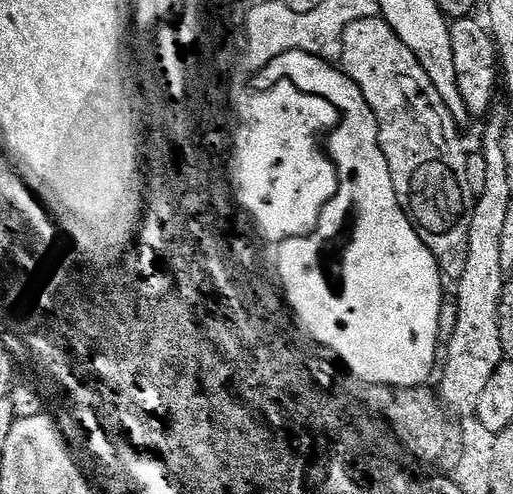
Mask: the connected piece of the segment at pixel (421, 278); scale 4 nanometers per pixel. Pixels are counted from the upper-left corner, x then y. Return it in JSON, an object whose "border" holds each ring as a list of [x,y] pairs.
{"border":[[[292,50],[291,52],[287,52],[283,56],[279,56],[275,60],[271,60],[271,64],[267,64],[262,70],[256,75],[257,77],[257,86],[261,86],[264,88],[265,86],[273,86],[273,82],[277,82],[277,78],[294,78],[297,80],[297,84],[293,86],[295,88],[295,92],[301,92],[299,88],[301,86],[306,86],[307,88],[314,89],[319,91],[321,94],[326,94],[330,100],[323,100],[325,102],[325,106],[327,108],[323,108],[323,104],[319,104],[319,108],[307,108],[307,114],[311,114],[311,116],[319,116],[319,120],[329,120],[329,116],[333,116],[333,114],[341,114],[341,112],[337,112],[337,110],[329,110],[329,108],[339,108],[341,106],[341,110],[345,110],[347,112],[347,117],[345,117],[345,123],[341,125],[341,130],[337,130],[337,134],[333,134],[333,158],[337,158],[337,166],[341,166],[341,179],[343,180],[343,185],[341,185],[341,194],[337,194],[337,202],[333,202],[333,206],[329,206],[329,211],[325,213],[325,218],[321,222],[321,230],[317,230],[317,234],[313,234],[313,238],[309,238],[309,242],[305,242],[303,245],[296,247],[295,252],[290,252],[288,254],[279,254],[278,262],[281,263],[281,268],[283,268],[285,272],[285,282],[289,289],[290,297],[293,299],[293,304],[295,307],[300,308],[301,315],[305,318],[305,322],[310,323],[310,326],[313,326],[313,332],[317,334],[318,337],[321,337],[321,340],[324,342],[328,342],[330,346],[337,347],[337,350],[340,350],[341,354],[344,354],[347,361],[349,361],[349,365],[353,366],[353,370],[357,371],[357,374],[360,375],[360,379],[365,381],[370,381],[372,385],[377,384],[385,384],[389,387],[393,386],[424,386],[430,380],[429,377],[434,377],[435,374],[435,367],[438,365],[437,362],[437,350],[439,350],[439,343],[437,341],[437,333],[439,332],[439,310],[441,299],[443,297],[443,290],[441,290],[441,282],[443,283],[443,275],[441,273],[441,269],[435,264],[435,256],[431,256],[431,252],[427,248],[427,244],[423,244],[423,240],[419,240],[419,236],[415,232],[415,228],[410,224],[409,217],[405,215],[403,212],[403,208],[399,204],[399,200],[395,196],[395,184],[391,184],[391,168],[387,168],[387,156],[383,156],[383,152],[381,151],[381,145],[379,144],[379,128],[377,127],[377,121],[375,120],[375,116],[371,112],[371,108],[367,104],[367,100],[363,96],[363,92],[359,92],[359,88],[356,86],[354,82],[351,81],[346,75],[345,71],[338,68],[336,65],[324,62],[322,58],[316,58],[315,56],[311,56],[307,52],[299,52],[298,50]]]}

